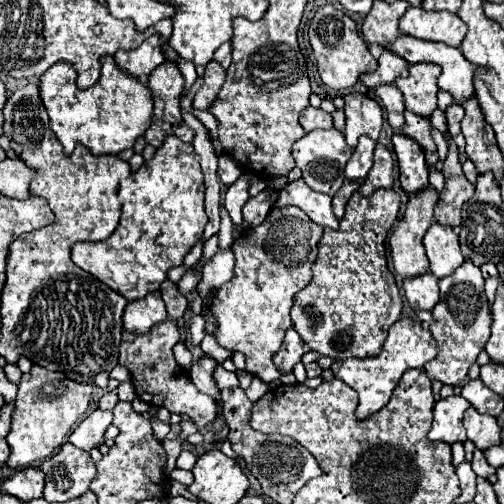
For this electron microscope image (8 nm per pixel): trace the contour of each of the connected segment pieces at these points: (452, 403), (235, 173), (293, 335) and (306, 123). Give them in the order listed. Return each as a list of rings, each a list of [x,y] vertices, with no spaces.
[[[450,396],[450,398],[440,398],[434,408],[434,420],[432,420],[432,428],[428,432],[430,440],[444,440],[448,444],[460,440],[466,440],[466,432],[464,432],[464,424],[462,424],[462,416],[464,410],[468,408],[468,400],[464,400],[462,396]]]
[[[222,154],[222,156],[218,158],[218,178],[220,178],[226,186],[230,186],[232,182],[236,182],[238,176],[240,176],[240,172],[242,172],[242,166],[240,166],[238,160],[234,160],[232,156]]]
[[[290,326],[286,330],[286,338],[284,344],[280,346],[280,350],[276,352],[276,356],[272,358],[272,362],[276,364],[276,368],[284,374],[284,372],[292,372],[292,368],[300,362],[302,354],[308,352],[310,348],[304,344],[304,340],[300,340],[300,334]]]
[[[308,106],[300,114],[300,124],[306,132],[312,132],[316,128],[332,128],[332,116],[328,112],[324,112],[322,108]]]

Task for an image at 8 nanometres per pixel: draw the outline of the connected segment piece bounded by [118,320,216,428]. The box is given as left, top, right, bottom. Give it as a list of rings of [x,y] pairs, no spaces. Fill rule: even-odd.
[[[164,320],[164,322],[156,324],[148,334],[122,332],[118,364],[126,366],[130,370],[130,380],[132,380],[140,400],[144,400],[152,406],[166,406],[170,410],[176,410],[176,414],[188,414],[200,428],[204,428],[206,424],[210,424],[216,418],[216,402],[212,396],[198,392],[196,386],[192,384],[188,372],[176,364],[176,360],[172,356],[172,346],[178,340],[180,340],[178,326],[172,320]]]

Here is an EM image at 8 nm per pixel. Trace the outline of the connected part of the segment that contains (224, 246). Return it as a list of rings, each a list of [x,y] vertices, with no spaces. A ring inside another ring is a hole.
[[[221,202],[220,205],[220,232],[218,232],[218,236],[220,236],[220,242],[218,242],[218,248],[220,250],[230,250],[232,248],[232,220],[230,220],[230,216]]]

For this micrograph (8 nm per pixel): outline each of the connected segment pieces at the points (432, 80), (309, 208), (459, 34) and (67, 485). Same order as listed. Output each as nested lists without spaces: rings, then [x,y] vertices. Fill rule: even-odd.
[[[412,64],[406,78],[396,78],[394,86],[404,94],[406,110],[418,116],[430,116],[436,110],[438,64]]]
[[[294,180],[286,184],[278,192],[278,200],[274,202],[274,208],[284,208],[284,206],[298,206],[304,210],[318,226],[328,226],[328,228],[338,228],[338,218],[332,212],[330,196],[314,192],[304,184],[304,180]]]
[[[410,6],[400,18],[400,30],[402,34],[420,40],[444,42],[448,46],[460,46],[468,32],[466,24],[460,20],[458,14],[426,12],[424,8],[414,8],[414,6]]]
[[[66,442],[54,456],[50,456],[48,460],[44,460],[42,466],[40,466],[40,470],[46,474],[44,498],[48,502],[66,502],[66,500],[78,498],[84,492],[88,492],[90,482],[96,478],[96,464],[90,458],[90,454],[84,452],[84,450],[78,450],[70,442]]]

